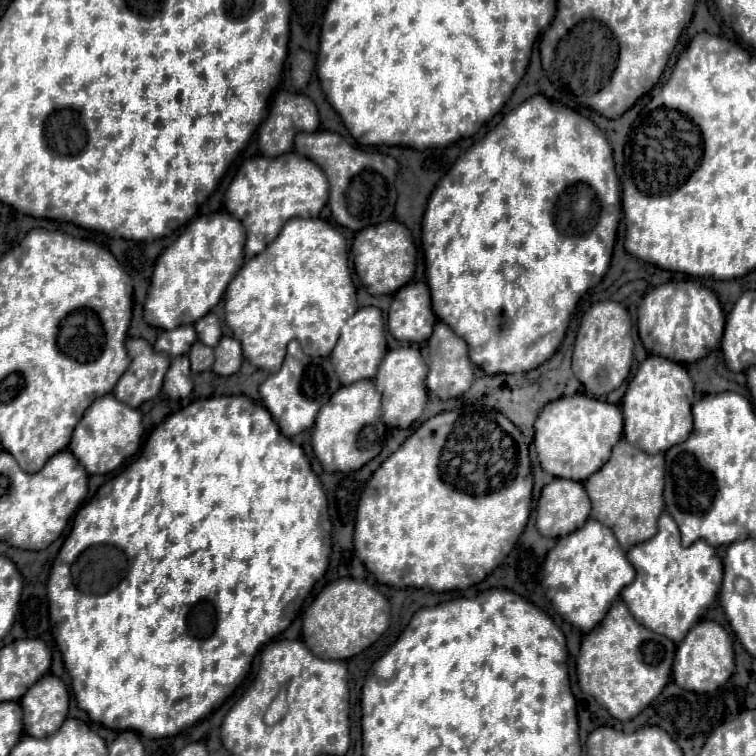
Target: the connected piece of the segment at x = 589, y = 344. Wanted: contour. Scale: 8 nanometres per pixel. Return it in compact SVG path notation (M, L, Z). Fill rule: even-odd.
M600 301L586 311L582 325L578 329L574 355L572 355L572 371L576 379L588 389L588 395L602 397L610 391L618 389L622 381L630 373L632 365L632 335L630 335L630 317L624 305L614 301Z

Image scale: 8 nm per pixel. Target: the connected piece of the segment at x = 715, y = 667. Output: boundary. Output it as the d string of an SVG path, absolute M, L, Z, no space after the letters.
M700 621L698 625L694 625L678 645L672 673L676 685L686 691L712 693L722 687L734 673L734 651L726 629L714 621Z

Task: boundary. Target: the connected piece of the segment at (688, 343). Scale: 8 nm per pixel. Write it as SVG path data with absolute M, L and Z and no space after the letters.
M694 280L670 281L644 295L638 307L638 331L648 353L662 355L676 363L694 363L720 343L724 313L710 289Z

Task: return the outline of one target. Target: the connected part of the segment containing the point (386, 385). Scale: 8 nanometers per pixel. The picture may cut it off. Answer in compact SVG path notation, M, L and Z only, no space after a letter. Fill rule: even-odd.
M398 347L388 351L384 361L378 367L378 375L374 379L376 389L382 393L382 421L388 427L410 427L426 407L426 373L428 367L416 347Z

